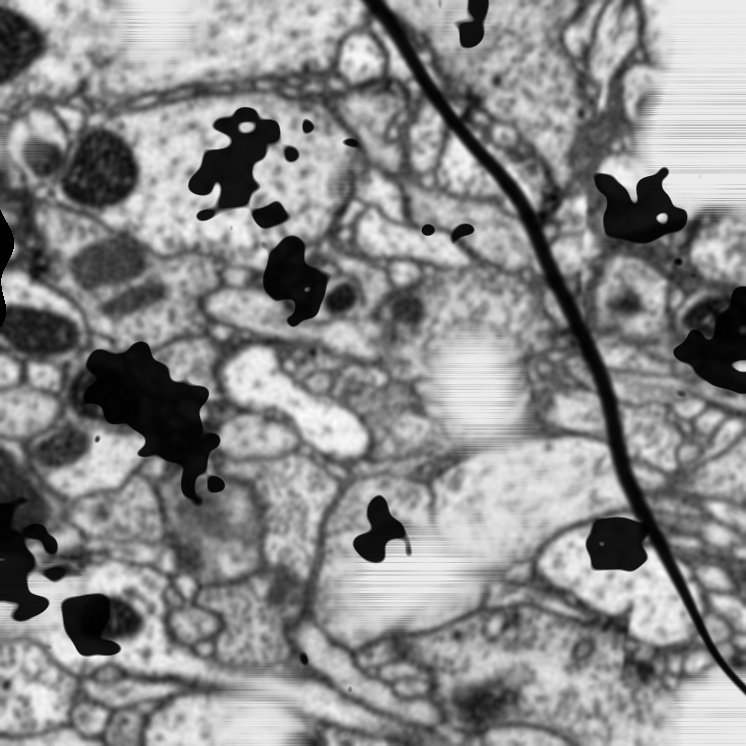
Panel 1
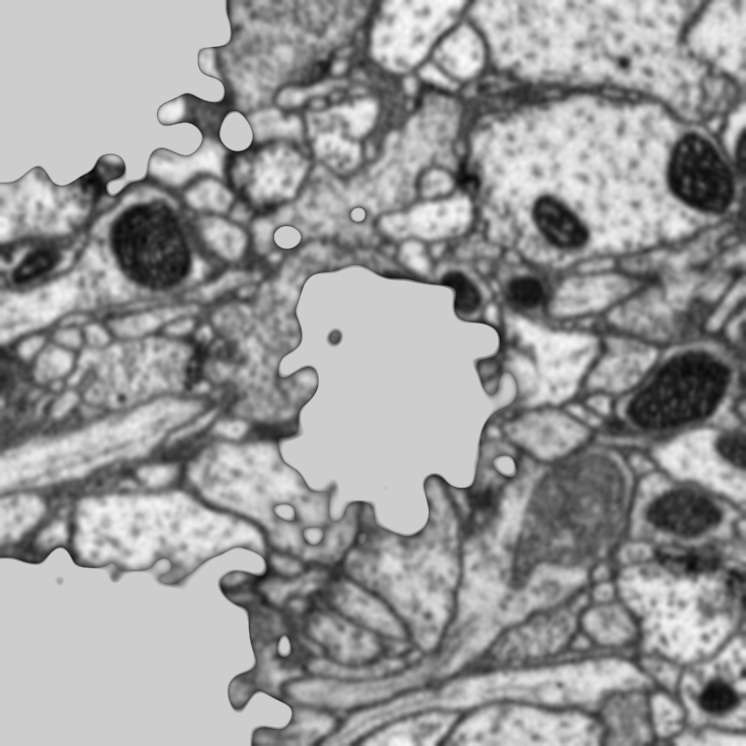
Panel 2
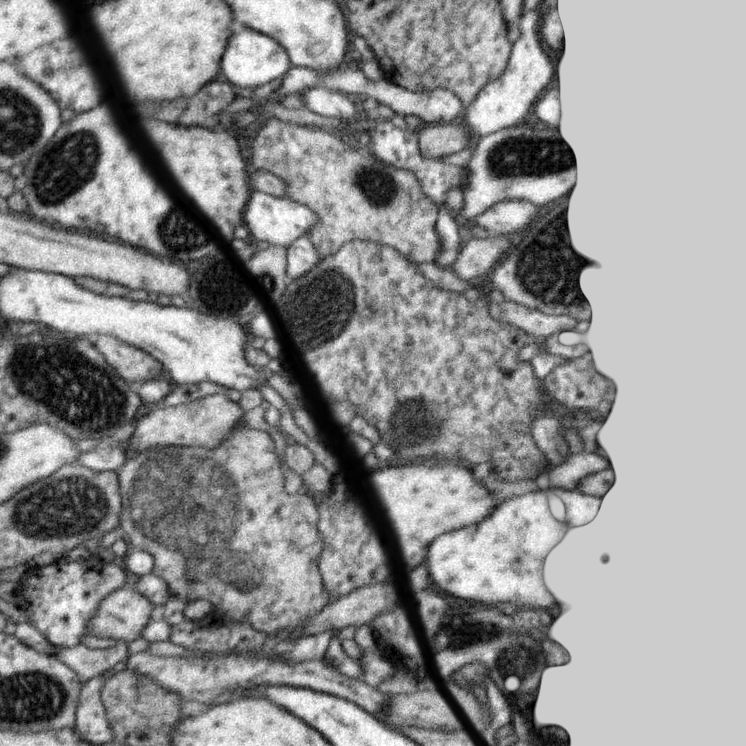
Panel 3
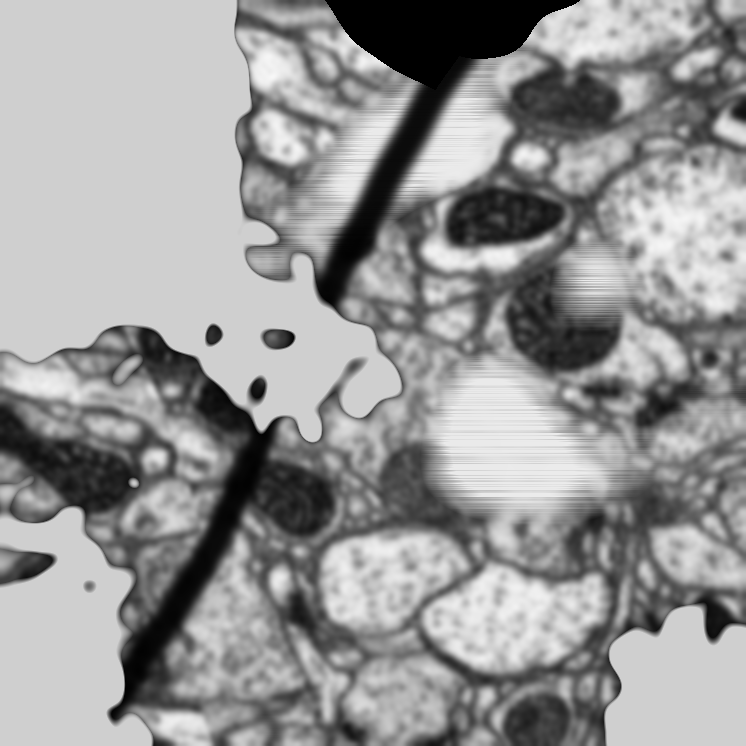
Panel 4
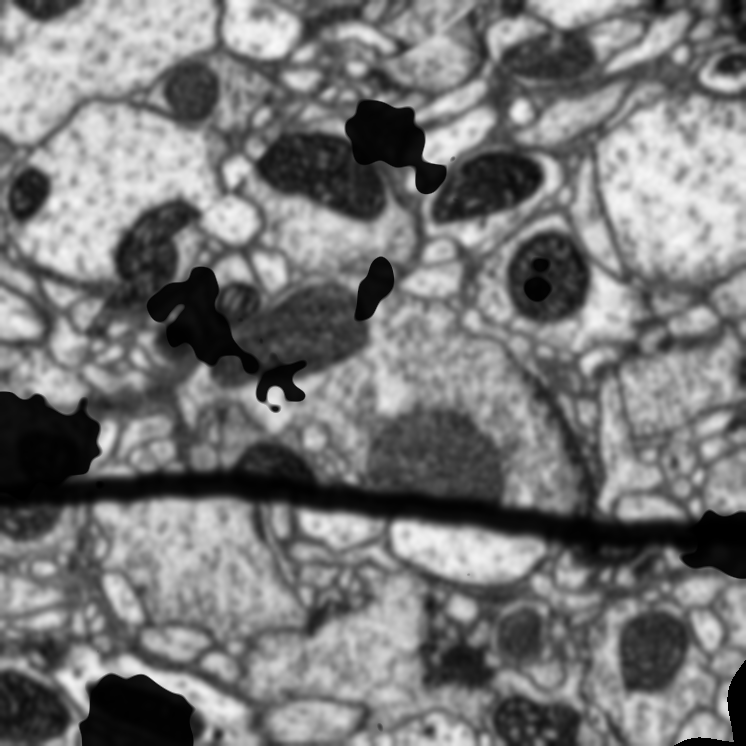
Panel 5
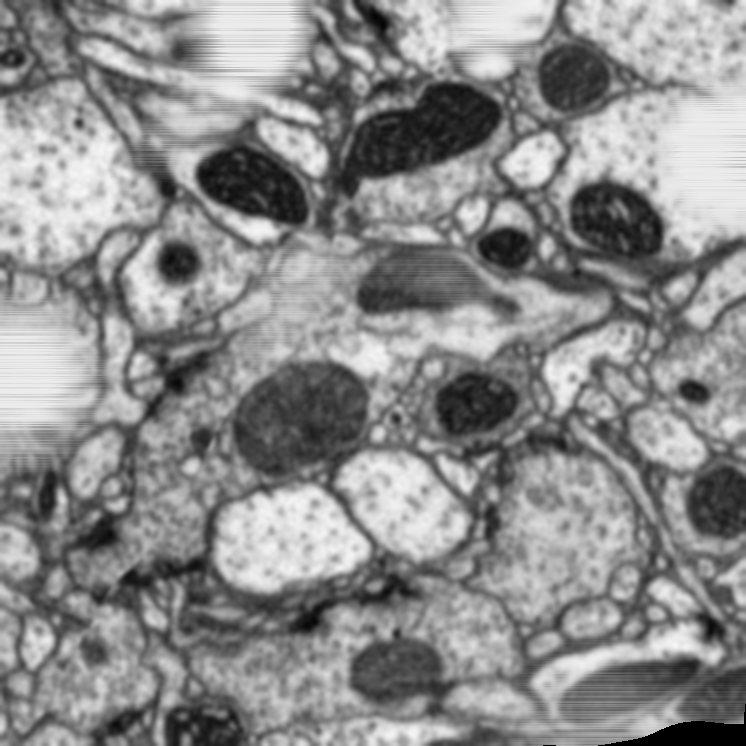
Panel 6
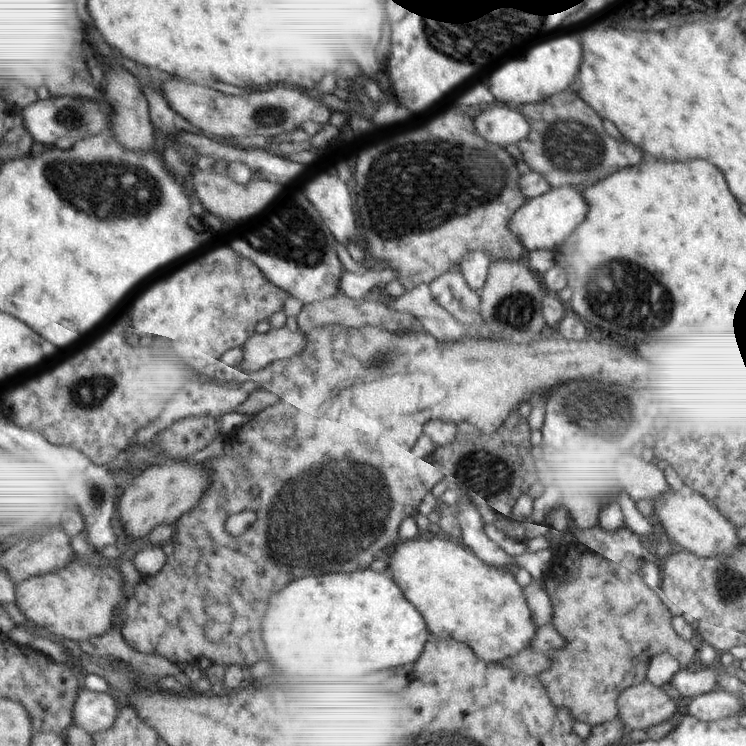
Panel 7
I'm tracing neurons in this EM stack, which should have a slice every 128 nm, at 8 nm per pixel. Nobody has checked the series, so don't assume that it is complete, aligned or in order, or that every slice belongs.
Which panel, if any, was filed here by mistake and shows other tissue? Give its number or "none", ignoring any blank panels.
none

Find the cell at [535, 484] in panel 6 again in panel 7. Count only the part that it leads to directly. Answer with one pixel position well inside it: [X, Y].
[616, 625]

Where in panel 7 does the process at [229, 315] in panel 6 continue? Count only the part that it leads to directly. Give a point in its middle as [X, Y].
[279, 345]

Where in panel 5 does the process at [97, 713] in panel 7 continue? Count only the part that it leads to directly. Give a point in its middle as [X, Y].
[707, 633]

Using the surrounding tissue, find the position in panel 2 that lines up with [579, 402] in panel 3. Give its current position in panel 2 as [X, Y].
[154, 395]

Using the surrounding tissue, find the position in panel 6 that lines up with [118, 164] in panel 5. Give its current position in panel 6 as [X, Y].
[644, 144]

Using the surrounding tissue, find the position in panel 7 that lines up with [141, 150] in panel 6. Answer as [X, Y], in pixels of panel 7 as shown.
[171, 221]

